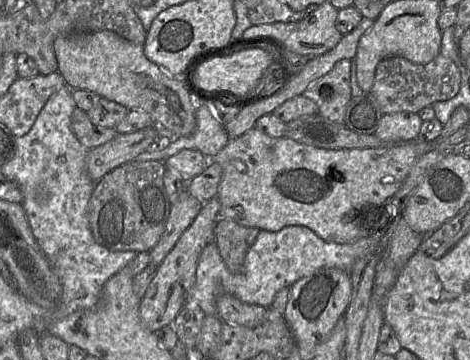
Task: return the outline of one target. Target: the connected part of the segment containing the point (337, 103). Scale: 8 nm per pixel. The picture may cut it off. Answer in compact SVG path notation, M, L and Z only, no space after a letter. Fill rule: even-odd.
M351 59L338 61L323 77L311 82L303 96L314 101L318 114L337 123L344 123L351 95Z

